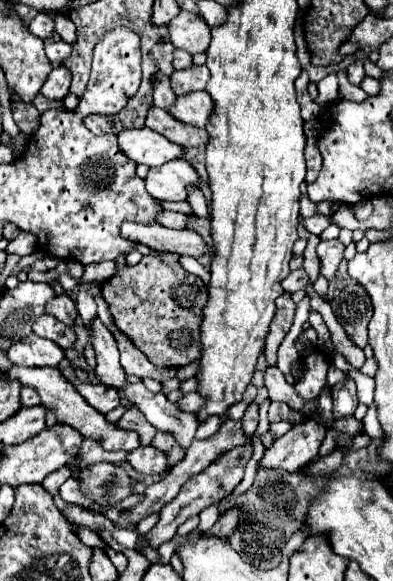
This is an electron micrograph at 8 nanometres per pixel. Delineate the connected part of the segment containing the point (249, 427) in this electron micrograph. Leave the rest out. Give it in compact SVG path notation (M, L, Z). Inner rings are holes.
M252 402L242 418L242 426L244 426L244 432L246 434L254 434L256 432L256 426L258 426L258 406Z

